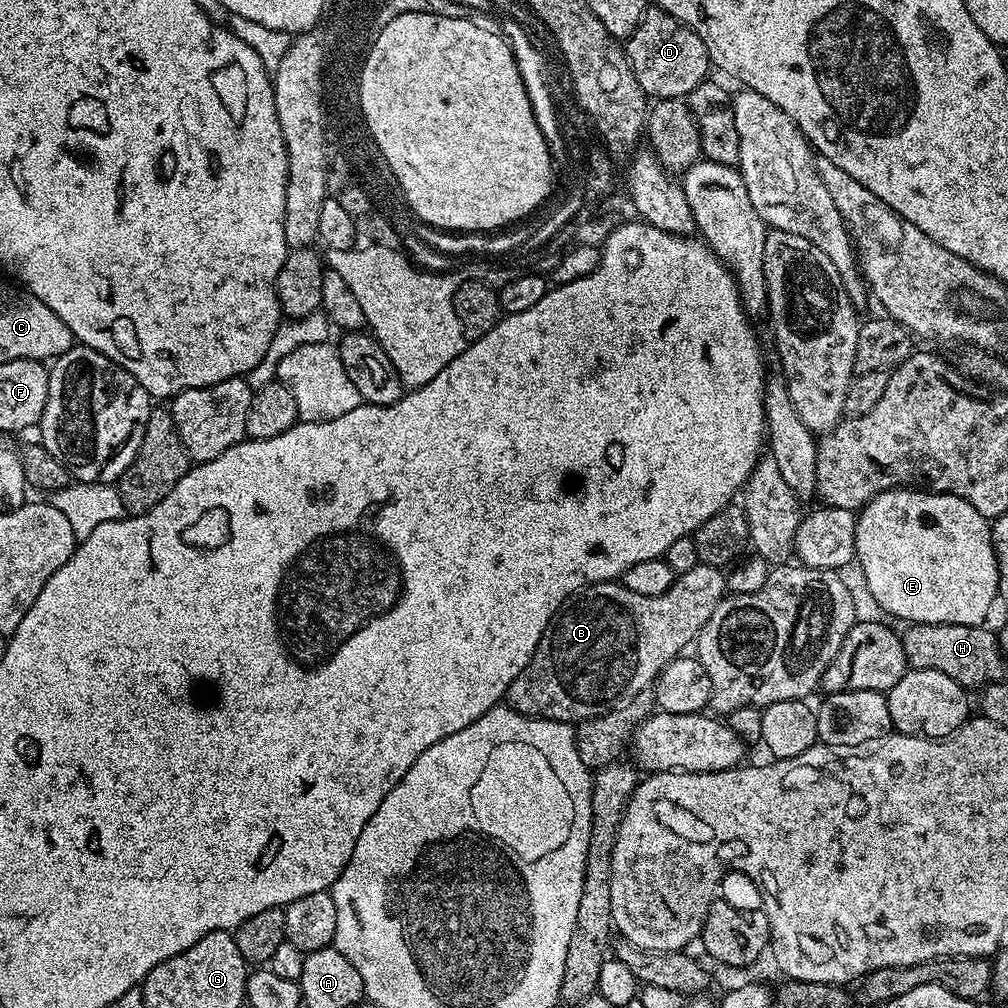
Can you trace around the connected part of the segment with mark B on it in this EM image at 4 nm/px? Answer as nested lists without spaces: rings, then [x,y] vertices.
[[[698,563],[690,570],[679,573],[670,588],[657,596],[638,594],[634,590],[624,587],[623,583],[620,582],[587,584],[586,587],[578,589],[577,592],[573,592],[572,595],[565,598],[560,611],[548,623],[548,628],[542,634],[542,638],[538,642],[538,646],[534,650],[530,662],[522,670],[522,674],[518,674],[518,678],[514,678],[514,682],[510,682],[506,697],[507,707],[513,708],[516,712],[521,712],[524,716],[537,716],[539,720],[560,720],[564,724],[572,724],[581,720],[589,720],[592,716],[600,716],[603,712],[609,712],[610,709],[617,708],[619,704],[628,703],[628,701],[634,699],[640,692],[649,691],[653,687],[656,677],[660,675],[660,671],[675,656],[681,655],[687,649],[684,647],[687,644],[689,647],[695,641],[696,637],[700,635],[702,626],[706,626],[706,622],[710,622],[710,614],[714,614],[718,602],[724,599],[726,595],[725,577],[725,573],[721,569],[710,566],[709,564]]]

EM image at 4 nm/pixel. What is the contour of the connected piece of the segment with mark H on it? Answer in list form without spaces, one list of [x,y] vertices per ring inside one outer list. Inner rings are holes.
[[[908,624],[905,629],[902,632],[902,639],[909,669],[942,670],[942,674],[950,674],[950,678],[954,678],[954,682],[958,682],[965,690],[973,690],[972,688],[980,690],[998,680],[1005,679],[1006,657],[1000,649],[997,633],[991,632],[988,626],[978,624],[971,624],[970,626],[962,626],[961,624]]]

